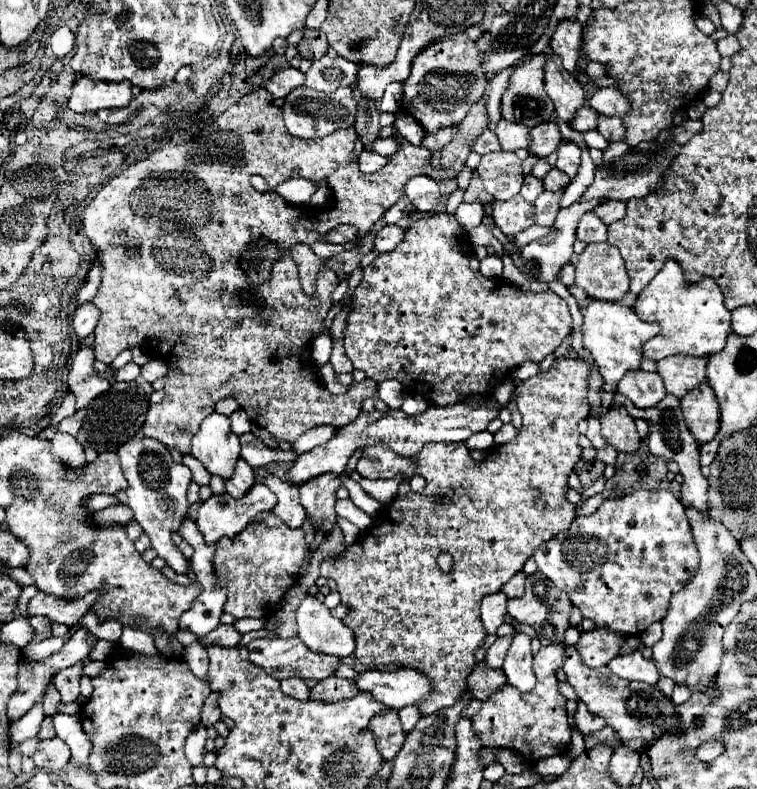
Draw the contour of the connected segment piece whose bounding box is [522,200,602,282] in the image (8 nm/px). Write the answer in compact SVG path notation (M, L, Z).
M602 200L574 202L570 208L562 208L546 236L530 242L522 248L522 260L538 266L538 280L552 282L564 264L574 254L572 246L576 240L576 226L584 212L594 210Z

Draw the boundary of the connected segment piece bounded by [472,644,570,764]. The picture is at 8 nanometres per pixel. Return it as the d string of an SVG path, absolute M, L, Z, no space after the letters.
M564 644L542 646L538 654L534 654L534 674L536 686L532 692L520 692L512 686L498 688L490 694L478 714L472 716L474 732L482 740L484 746L500 746L518 752L528 764L538 762L542 758L554 754L566 754L570 746L570 726L566 722L566 698L558 690L556 670L564 662Z

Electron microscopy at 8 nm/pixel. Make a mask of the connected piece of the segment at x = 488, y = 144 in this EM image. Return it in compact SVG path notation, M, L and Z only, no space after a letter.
M486 130L484 134L480 134L480 138L472 144L472 152L480 154L480 156L484 156L488 152L496 152L496 150L502 150L502 148L500 148L500 142L492 130Z

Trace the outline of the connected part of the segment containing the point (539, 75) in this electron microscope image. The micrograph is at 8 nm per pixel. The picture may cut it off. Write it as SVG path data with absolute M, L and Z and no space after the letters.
M536 54L514 68L500 102L504 120L526 124L528 128L550 120L554 108L544 92L544 62L546 56Z

